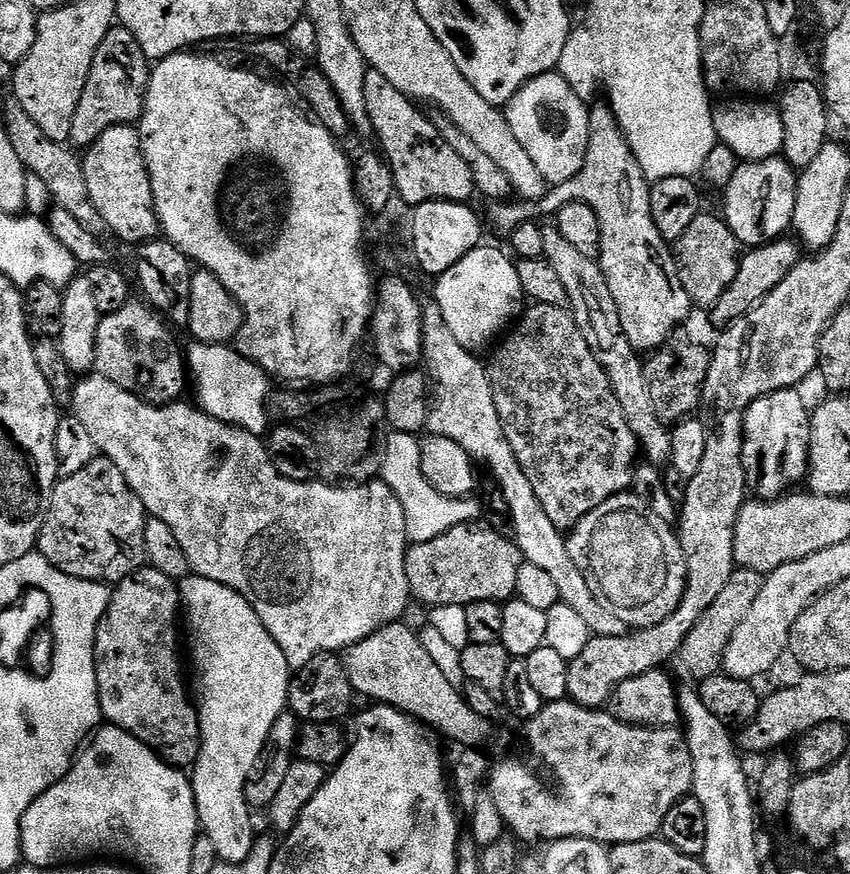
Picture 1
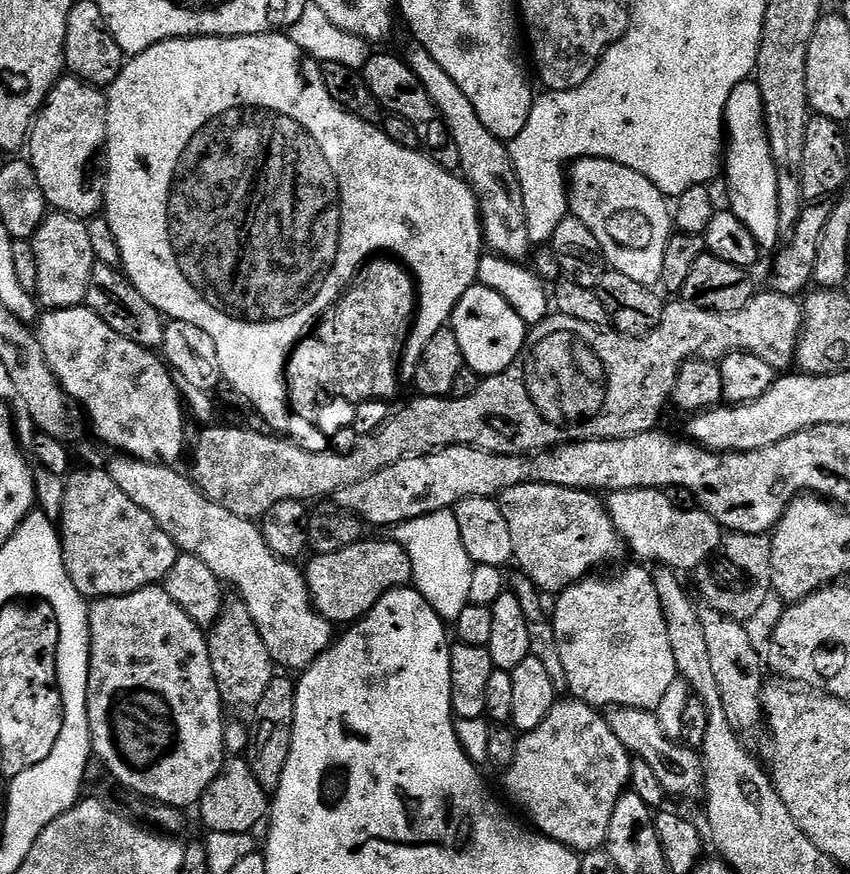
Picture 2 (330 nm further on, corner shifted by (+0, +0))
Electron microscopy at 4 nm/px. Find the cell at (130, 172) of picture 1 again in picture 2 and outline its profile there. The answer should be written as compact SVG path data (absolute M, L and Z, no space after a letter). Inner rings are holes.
M68 74L53 86L51 94L45 98L44 104L40 107L40 112L32 121L32 130L26 145L26 156L32 165L34 174L38 178L38 186L42 186L42 194L48 199L49 205L55 211L64 212L68 216L79 216L81 218L91 218L101 211L104 207L104 186L99 179L95 180L96 172L92 169L92 159L96 155L101 155L108 139L108 101L105 93L101 89L95 88L93 84L87 84L85 80L77 80L75 76Z

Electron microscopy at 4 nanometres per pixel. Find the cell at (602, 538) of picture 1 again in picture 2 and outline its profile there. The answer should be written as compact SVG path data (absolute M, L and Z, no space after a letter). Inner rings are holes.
M519 484L505 488L498 497L500 513L506 520L512 539L512 554L519 571L524 572L540 590L559 594L569 584L585 579L599 564L620 560L626 556L626 545L612 525L607 511L586 490L573 490L549 484Z

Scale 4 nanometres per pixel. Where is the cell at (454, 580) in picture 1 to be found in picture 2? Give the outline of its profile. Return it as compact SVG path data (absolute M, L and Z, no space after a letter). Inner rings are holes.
M362 538L358 543L337 552L313 555L313 560L306 567L308 593L312 595L312 604L333 625L355 624L393 588L403 588L413 583L412 563L400 544L391 538L368 539Z

